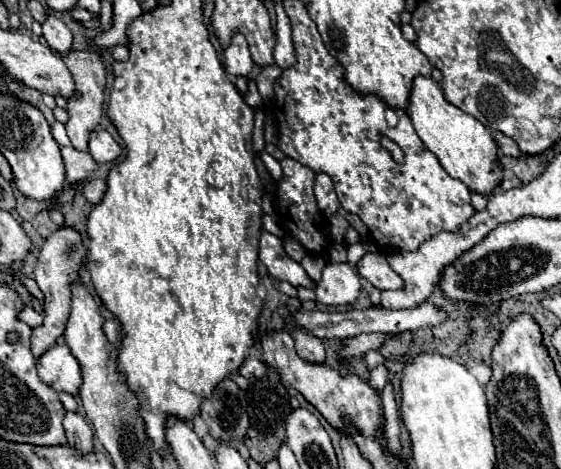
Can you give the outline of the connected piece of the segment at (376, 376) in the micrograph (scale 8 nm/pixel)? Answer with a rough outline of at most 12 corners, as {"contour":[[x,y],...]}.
{"contour":[[384,365],[370,371],[370,385],[382,393],[388,383],[388,369]]}

